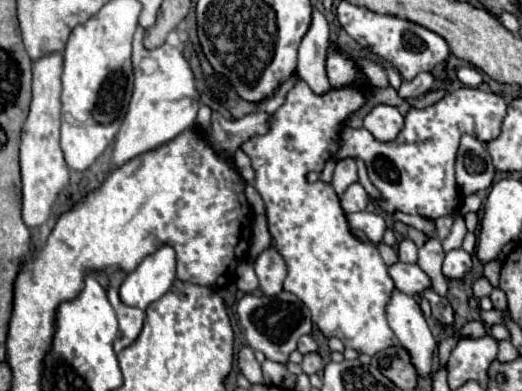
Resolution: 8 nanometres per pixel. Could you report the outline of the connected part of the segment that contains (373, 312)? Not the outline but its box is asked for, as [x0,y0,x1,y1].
[242,57,398,355]

